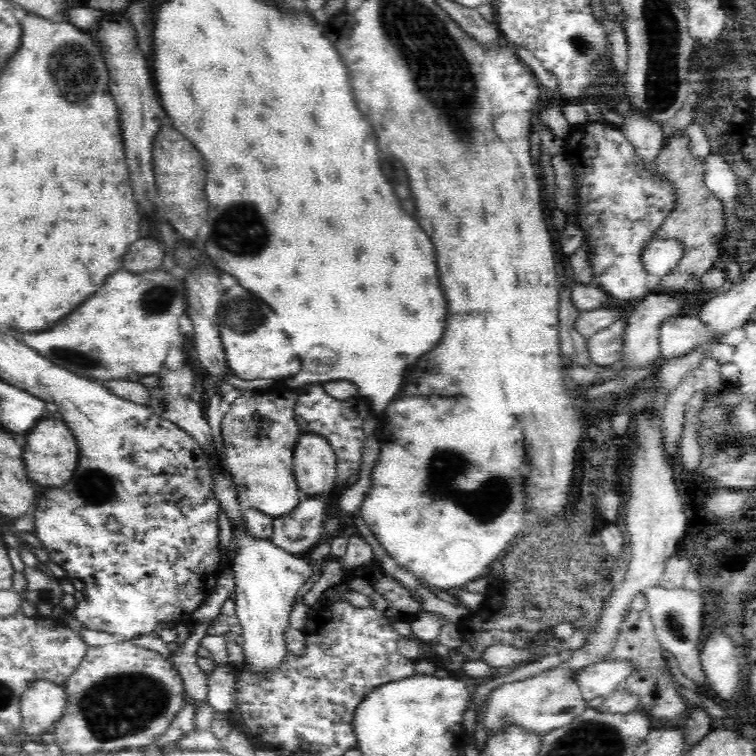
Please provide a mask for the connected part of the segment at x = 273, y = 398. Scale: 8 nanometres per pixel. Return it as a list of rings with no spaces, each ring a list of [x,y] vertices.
[[[246,391],[224,408],[225,415],[221,420],[224,461],[232,475],[235,493],[243,511],[247,508],[256,508],[264,514],[280,517],[296,509],[302,500],[301,490],[298,488],[293,472],[294,446],[301,436],[294,416],[295,404],[296,397],[291,394]]]

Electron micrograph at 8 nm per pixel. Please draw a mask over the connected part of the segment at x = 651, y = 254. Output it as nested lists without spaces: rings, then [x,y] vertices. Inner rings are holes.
[[[654,238],[645,246],[642,263],[649,276],[662,279],[673,273],[684,254],[685,244],[680,239]]]

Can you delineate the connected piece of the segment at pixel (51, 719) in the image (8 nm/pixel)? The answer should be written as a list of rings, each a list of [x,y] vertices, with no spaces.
[[[34,682],[20,697],[21,739],[30,740],[40,732],[50,731],[52,724],[64,717],[66,708],[64,685]]]

